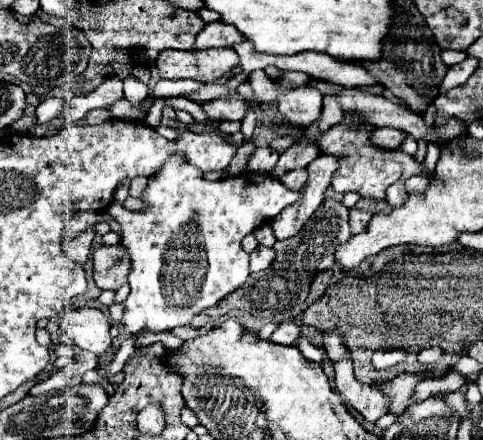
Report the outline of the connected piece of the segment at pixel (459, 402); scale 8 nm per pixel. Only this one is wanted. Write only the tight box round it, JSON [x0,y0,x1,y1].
[433,389,467,421]

